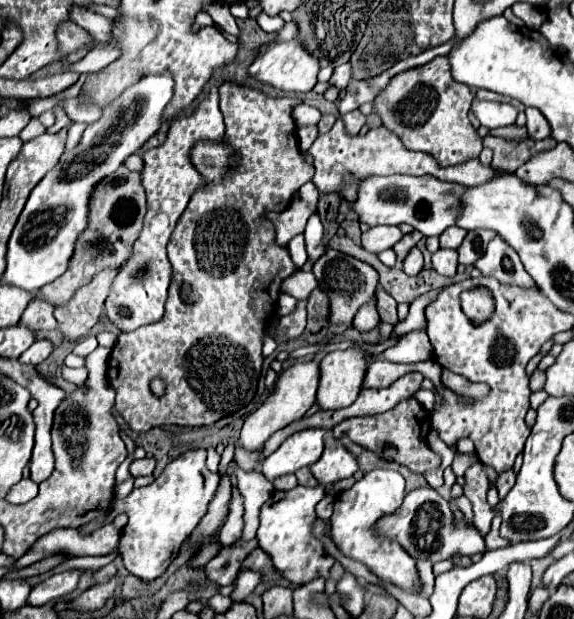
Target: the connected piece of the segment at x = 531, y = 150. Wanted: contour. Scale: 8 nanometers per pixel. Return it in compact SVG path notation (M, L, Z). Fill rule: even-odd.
M485 136L483 146L491 148L495 158L493 158L493 168L497 170L509 170L515 172L517 166L521 166L529 156L541 152L541 150L551 150L555 148L553 138L545 140L525 140L525 142L511 142L505 138L495 138L495 136Z

